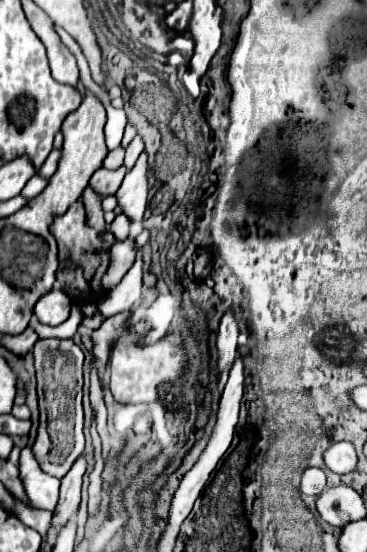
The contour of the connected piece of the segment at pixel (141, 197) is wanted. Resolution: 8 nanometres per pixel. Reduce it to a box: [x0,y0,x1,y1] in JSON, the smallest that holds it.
[117,150,149,222]

